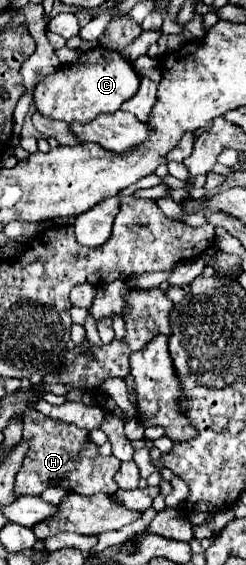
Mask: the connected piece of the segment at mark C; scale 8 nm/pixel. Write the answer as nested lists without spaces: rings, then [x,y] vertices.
[[[116,51],[88,53],[80,57],[76,63],[62,65],[54,75],[44,77],[34,91],[34,105],[46,119],[58,121],[82,121],[88,123],[100,113],[116,113],[124,101],[128,101],[140,87],[140,77],[134,67],[122,59]]]

